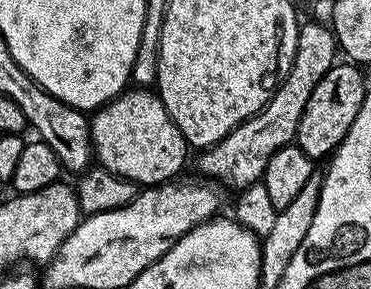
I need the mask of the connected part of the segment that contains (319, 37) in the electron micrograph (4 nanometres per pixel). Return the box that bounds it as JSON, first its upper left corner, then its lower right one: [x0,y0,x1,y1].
[198,22,339,189]

